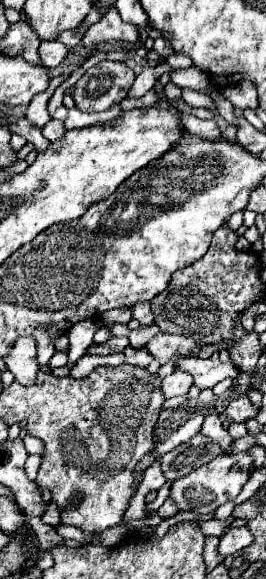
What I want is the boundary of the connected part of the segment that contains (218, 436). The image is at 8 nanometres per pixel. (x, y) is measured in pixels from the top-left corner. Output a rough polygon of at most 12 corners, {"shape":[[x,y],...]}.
{"shape":[[218,416],[204,420],[202,434],[232,454],[232,442],[228,430]]}

